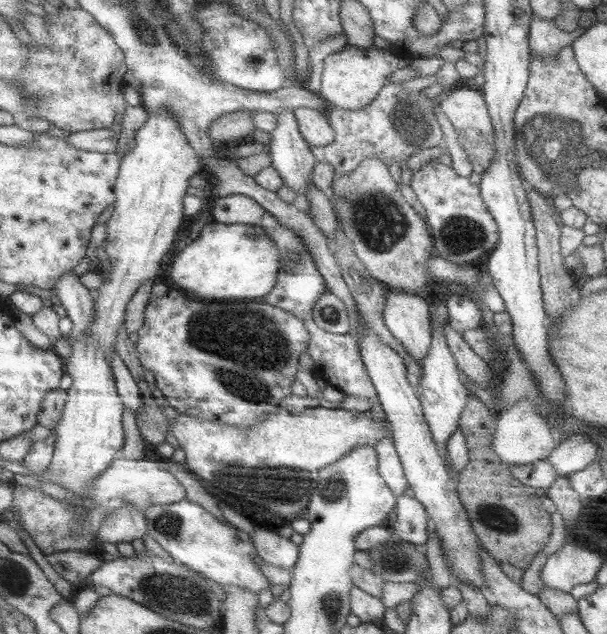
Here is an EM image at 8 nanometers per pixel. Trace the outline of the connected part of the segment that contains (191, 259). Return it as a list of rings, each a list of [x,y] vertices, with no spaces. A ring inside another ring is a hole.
[[[212,220],[191,244],[171,258],[166,272],[168,285],[176,285],[187,294],[201,300],[263,299],[276,287],[281,253],[263,227],[252,224],[225,224]]]

